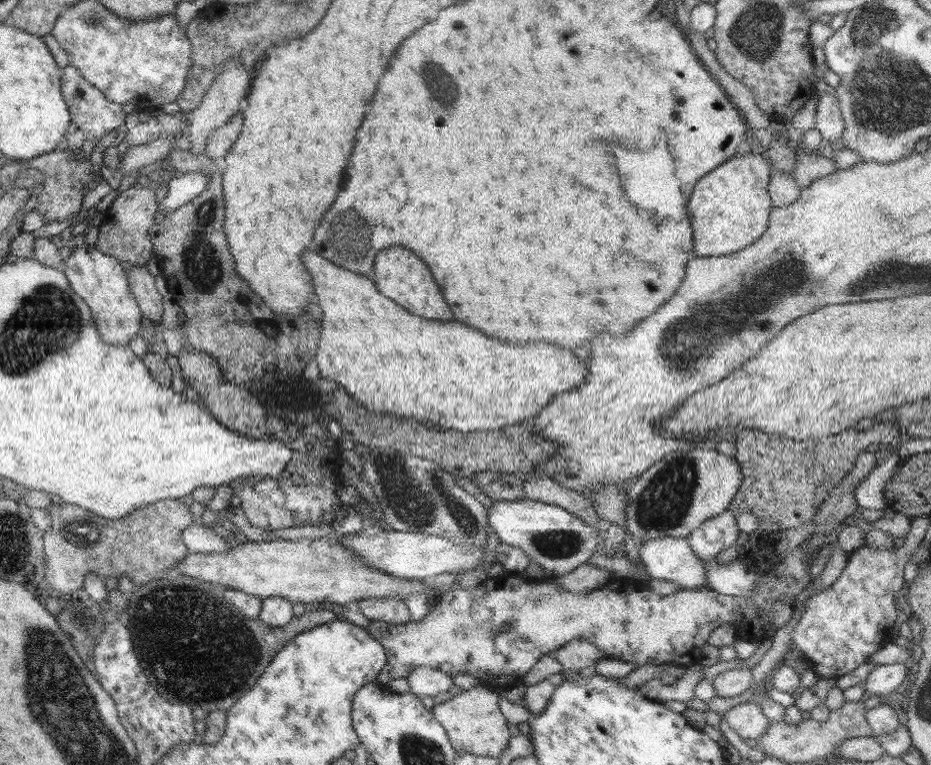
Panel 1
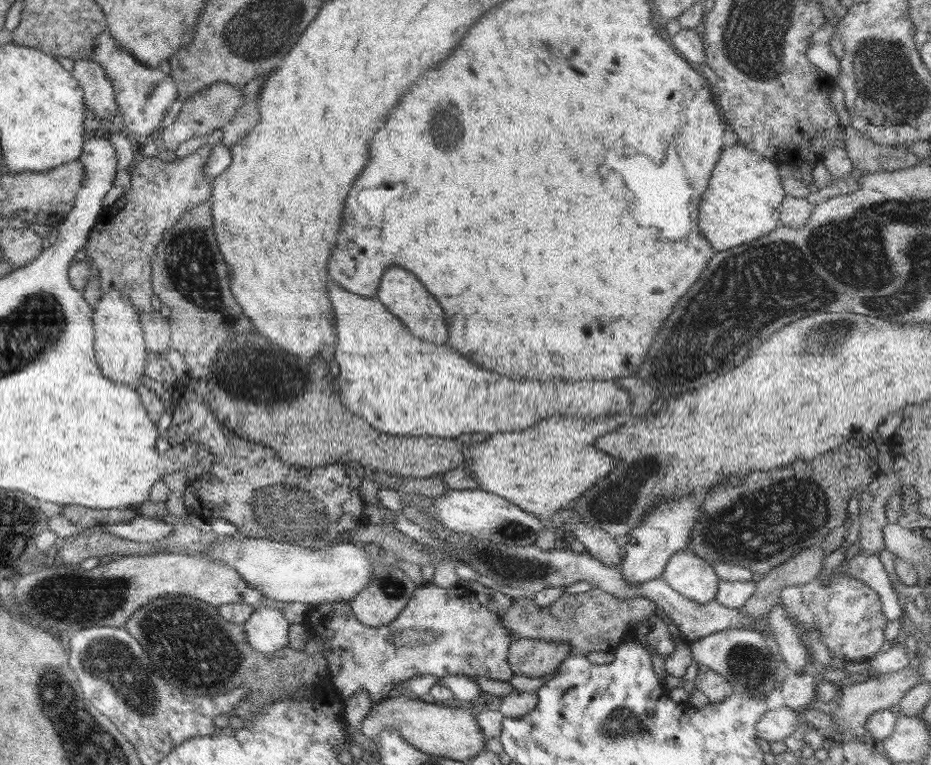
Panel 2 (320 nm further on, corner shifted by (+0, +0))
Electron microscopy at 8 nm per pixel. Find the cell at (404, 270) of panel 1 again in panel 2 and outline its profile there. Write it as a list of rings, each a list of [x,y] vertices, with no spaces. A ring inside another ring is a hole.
[[[394,266],[384,270],[376,298],[387,308],[388,312],[398,317],[414,336],[436,345],[448,342],[447,321],[442,307],[433,294],[409,270]]]

